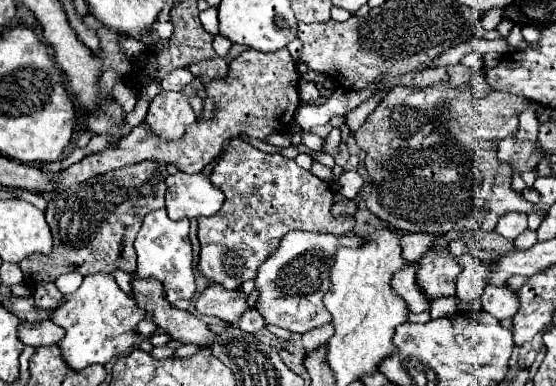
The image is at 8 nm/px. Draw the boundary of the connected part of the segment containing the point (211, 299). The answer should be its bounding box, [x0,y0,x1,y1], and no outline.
[194,284,248,324]

